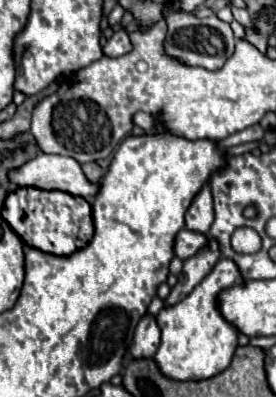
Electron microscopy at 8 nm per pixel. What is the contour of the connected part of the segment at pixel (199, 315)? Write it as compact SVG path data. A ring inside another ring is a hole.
M220 259L216 267L194 287L194 291L176 305L166 305L158 313L158 325L162 331L160 347L154 355L158 367L170 379L198 379L212 377L230 365L230 359L238 347L238 329L226 321L220 311L218 295L234 285L244 285L244 277L232 259Z

